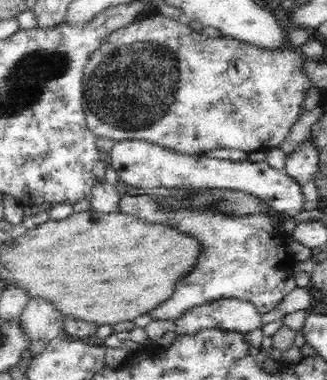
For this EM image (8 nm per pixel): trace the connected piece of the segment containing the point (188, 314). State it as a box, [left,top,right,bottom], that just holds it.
[174,299,264,335]

